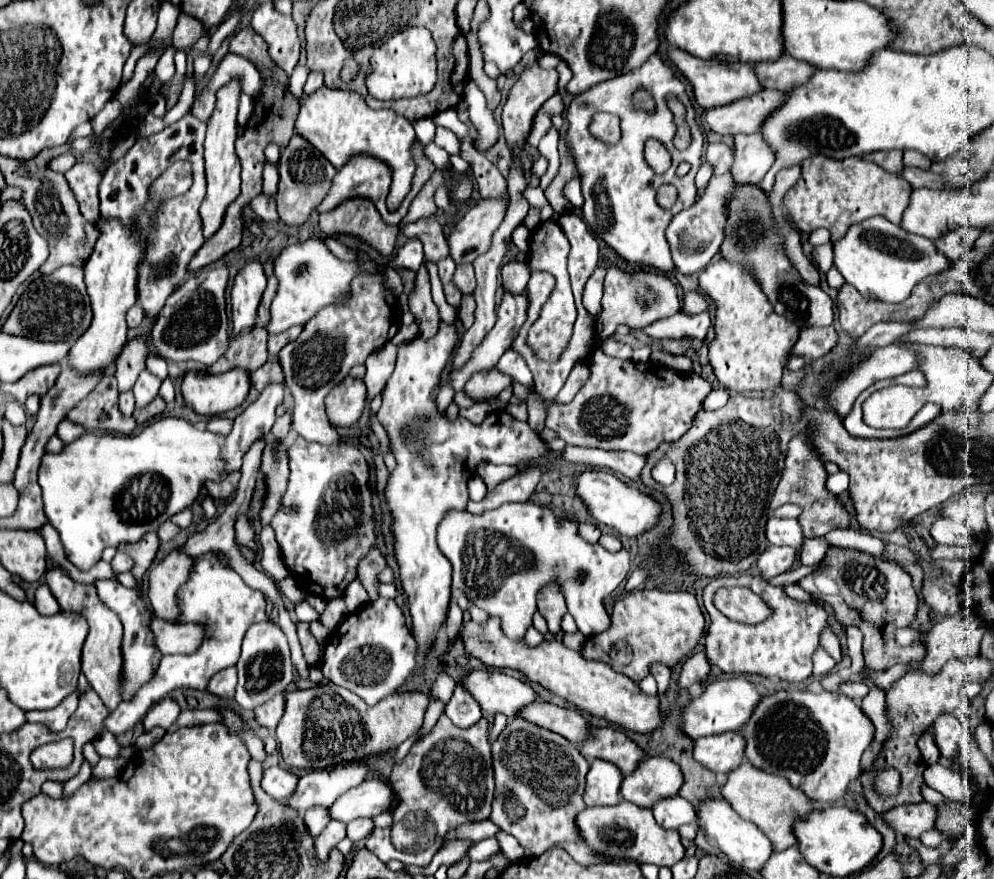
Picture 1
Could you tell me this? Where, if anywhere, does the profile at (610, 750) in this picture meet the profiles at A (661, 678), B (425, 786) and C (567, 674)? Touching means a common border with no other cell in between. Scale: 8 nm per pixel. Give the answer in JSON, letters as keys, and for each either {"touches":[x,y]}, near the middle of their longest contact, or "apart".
{"A":"apart","B":"apart","C":{"touches":[617,727]}}

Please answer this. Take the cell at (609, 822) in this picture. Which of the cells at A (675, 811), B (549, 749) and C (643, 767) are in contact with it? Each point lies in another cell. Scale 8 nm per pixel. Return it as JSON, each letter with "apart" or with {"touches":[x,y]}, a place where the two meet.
{"A":{"touches":[659,824]},"B":{"touches":[574,824]},"C":{"touches":[635,804]}}

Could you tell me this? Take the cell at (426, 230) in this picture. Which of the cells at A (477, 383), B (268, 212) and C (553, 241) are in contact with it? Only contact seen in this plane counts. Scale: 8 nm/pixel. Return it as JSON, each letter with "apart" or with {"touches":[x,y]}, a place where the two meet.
{"A":"apart","B":"apart","C":"apart"}

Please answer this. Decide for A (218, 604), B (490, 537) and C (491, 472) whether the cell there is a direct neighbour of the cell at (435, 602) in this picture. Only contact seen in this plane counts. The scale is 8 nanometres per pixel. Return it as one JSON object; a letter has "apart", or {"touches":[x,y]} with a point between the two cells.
{"A":"apart","B":{"touches":[439,547]},"C":{"touches":[494,464]}}

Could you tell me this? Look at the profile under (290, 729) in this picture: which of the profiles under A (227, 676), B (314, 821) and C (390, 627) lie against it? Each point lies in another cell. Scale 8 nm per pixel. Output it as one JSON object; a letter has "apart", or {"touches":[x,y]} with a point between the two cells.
{"A":"apart","B":"apart","C":{"touches":[358,694]}}

